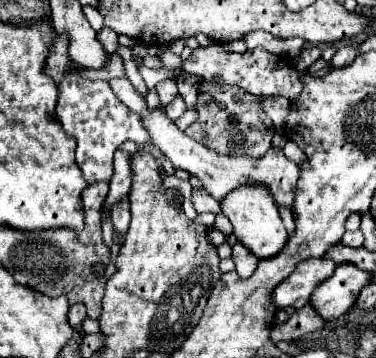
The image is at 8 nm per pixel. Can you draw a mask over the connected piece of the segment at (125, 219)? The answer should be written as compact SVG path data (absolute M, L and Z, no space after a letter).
M129 198L119 200L117 204L111 206L111 220L115 226L115 234L125 236L127 228L129 228L129 220L131 220L131 212L129 212Z

